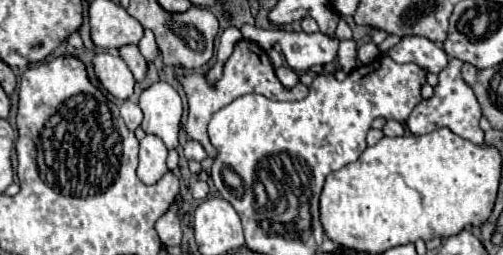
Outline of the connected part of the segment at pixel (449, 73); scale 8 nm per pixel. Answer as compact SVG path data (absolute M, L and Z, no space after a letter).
M451 58L449 64L439 72L439 82L437 86L433 88L433 96L429 100L421 100L409 120L407 120L407 128L413 132L413 134L429 134L433 132L435 128L449 128L451 132L455 132L457 136L461 138L467 138L475 144L483 144L483 130L479 128L479 120L481 120L481 106L471 90L471 86L463 80L461 76L461 68L463 68L463 62L457 60L457 58Z

